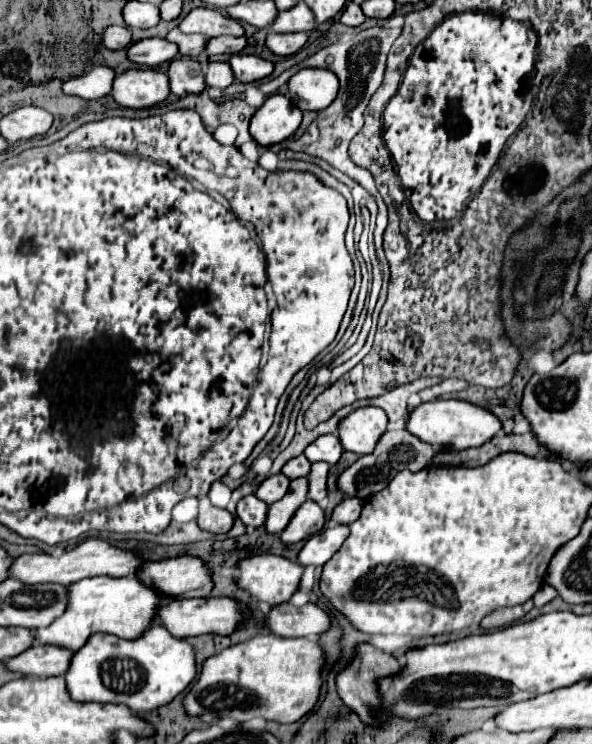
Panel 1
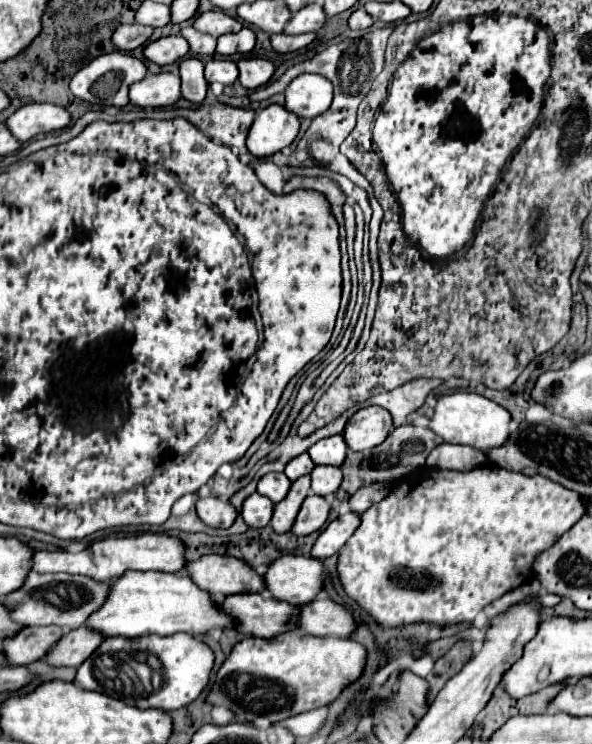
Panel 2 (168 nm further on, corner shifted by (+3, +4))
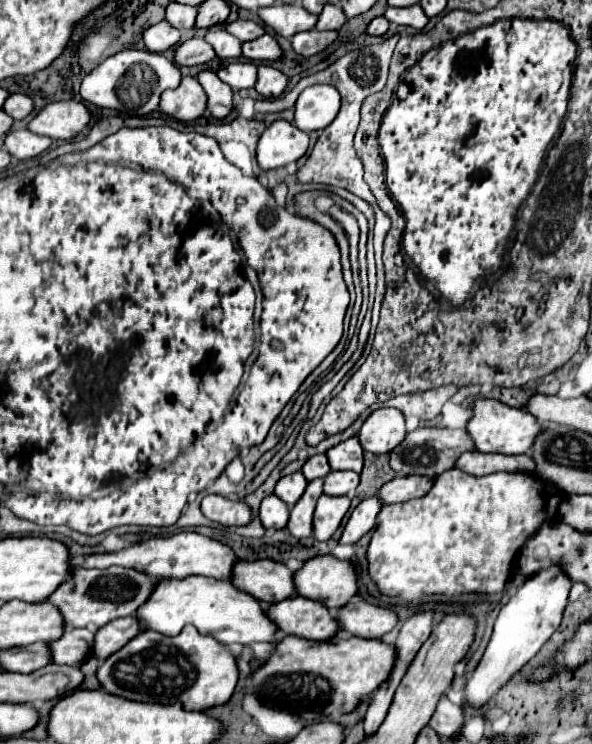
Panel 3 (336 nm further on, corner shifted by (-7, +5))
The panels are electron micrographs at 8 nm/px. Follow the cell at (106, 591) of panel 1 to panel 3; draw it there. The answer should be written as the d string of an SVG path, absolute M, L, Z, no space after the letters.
M206 576L164 578L138 608L138 620L146 630L156 630L166 636L176 636L186 624L192 624L200 634L214 636L222 644L248 646L252 642L274 642L278 626L262 610L260 602L236 588L230 580L216 580Z

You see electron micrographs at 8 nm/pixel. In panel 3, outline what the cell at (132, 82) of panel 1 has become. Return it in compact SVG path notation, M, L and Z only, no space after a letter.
M182 78L178 88L162 94L160 110L180 122L198 120L206 116L206 92L196 78Z

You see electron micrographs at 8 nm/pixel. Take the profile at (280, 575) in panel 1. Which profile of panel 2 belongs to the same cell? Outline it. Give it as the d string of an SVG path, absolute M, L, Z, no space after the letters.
M282 555L268 565L268 571L264 573L264 583L274 599L286 601L288 605L304 605L310 603L316 597L316 593L322 589L322 581L320 581L322 571L324 567L322 561L318 559L300 557L300 555Z

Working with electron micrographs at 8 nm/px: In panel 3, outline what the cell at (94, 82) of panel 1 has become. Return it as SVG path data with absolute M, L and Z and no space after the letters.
M130 48L106 58L100 66L96 66L82 80L80 96L94 106L114 108L124 116L146 116L158 108L160 94L168 88L178 88L180 80L180 68L162 54Z

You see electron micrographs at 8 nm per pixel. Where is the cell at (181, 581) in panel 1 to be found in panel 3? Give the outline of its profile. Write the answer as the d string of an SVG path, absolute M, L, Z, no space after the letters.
M256 560L256 562L236 562L232 574L234 586L254 596L264 606L278 604L288 596L296 594L294 590L294 572L288 570L282 562L274 560Z

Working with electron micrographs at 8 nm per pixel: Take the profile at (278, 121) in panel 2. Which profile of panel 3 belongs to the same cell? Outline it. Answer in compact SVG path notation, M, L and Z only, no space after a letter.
M276 120L260 136L256 160L258 166L264 172L268 172L300 160L306 154L306 150L308 150L308 134L300 132L294 124L286 120Z

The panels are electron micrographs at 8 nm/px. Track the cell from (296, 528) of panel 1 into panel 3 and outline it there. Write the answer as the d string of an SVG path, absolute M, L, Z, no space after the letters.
M322 494L314 512L314 538L330 540L332 534L340 528L342 518L350 508L348 496L326 496Z

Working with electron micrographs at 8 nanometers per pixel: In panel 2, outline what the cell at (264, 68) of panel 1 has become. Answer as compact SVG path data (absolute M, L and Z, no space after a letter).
M250 57L250 59L240 59L236 65L240 71L238 81L246 89L258 89L258 87L266 85L274 73L274 65L268 59Z

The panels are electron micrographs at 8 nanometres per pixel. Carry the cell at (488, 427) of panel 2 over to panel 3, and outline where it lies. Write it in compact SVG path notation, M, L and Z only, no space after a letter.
M482 398L474 404L474 416L468 422L470 438L476 442L476 448L480 452L500 452L500 454L528 454L532 450L534 440L538 438L538 432L542 432L542 426L536 422L536 418L524 410L506 406L498 400Z

